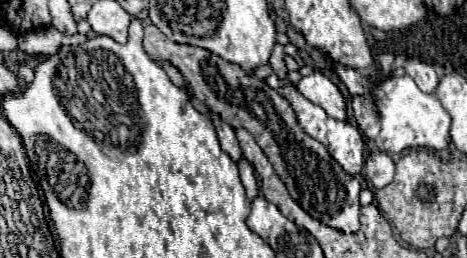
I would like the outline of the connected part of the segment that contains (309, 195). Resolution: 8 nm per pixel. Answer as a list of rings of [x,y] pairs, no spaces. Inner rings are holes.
[[[153,24],[145,28],[143,36],[143,50],[149,54],[151,60],[163,64],[171,62],[193,88],[195,96],[207,104],[209,110],[221,116],[231,126],[243,126],[251,132],[255,142],[261,146],[269,162],[273,164],[275,172],[287,186],[289,196],[313,218],[321,220],[325,226],[341,230],[345,234],[359,232],[359,180],[347,176],[339,164],[335,168],[333,156],[327,148],[317,142],[315,138],[307,136],[297,122],[297,116],[291,104],[275,90],[271,94],[263,88],[263,80],[251,78],[243,68],[231,64],[209,50],[185,46],[171,42],[161,30]],[[257,88],[257,100],[255,100]]]

